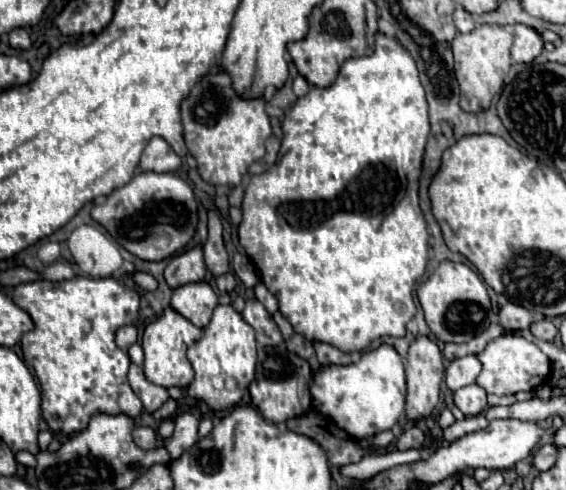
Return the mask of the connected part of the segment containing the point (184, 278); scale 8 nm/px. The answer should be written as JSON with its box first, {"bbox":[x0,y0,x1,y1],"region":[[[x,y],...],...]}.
{"bbox":[165,246,205,288],"region":[[[195,246],[183,254],[177,254],[169,260],[165,268],[165,280],[171,288],[187,284],[187,282],[201,282],[205,280],[205,262],[201,246]]]}

